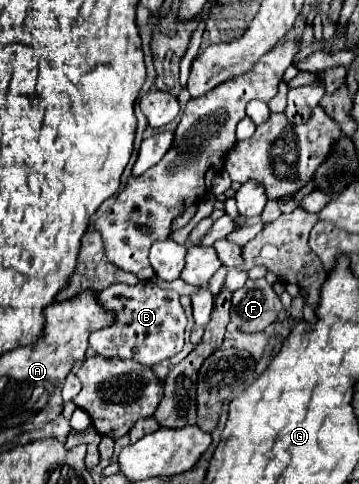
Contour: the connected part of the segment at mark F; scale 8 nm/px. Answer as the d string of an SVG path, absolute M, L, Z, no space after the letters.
M249 279L231 299L231 323L245 333L265 331L275 323L283 309L281 299L275 301L275 291L267 279Z

